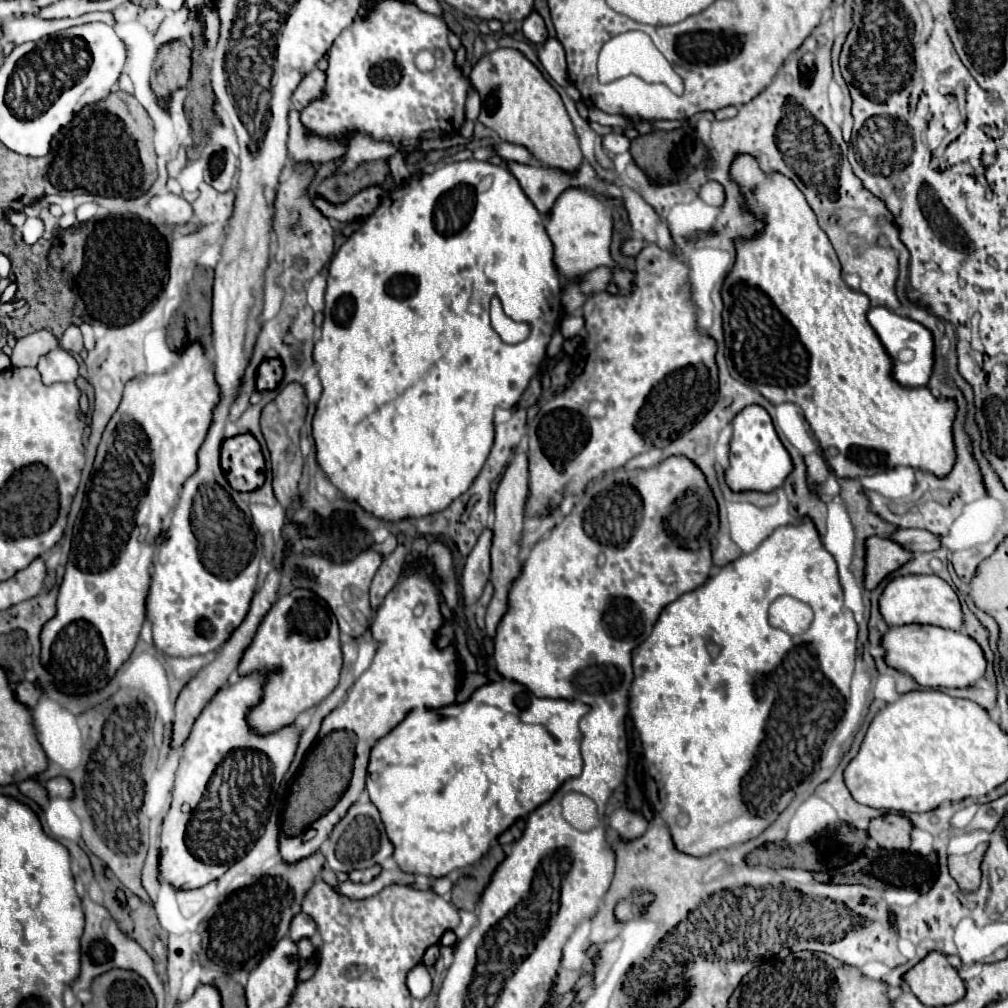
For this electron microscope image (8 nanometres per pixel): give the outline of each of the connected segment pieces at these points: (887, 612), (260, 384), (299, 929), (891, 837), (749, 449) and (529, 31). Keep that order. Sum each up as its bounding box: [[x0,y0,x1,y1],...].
[[879,574,963,630],[257,358,283,390],[289,912,317,942],[867,814,911,850],[725,404,793,492],[523,10,547,44]]

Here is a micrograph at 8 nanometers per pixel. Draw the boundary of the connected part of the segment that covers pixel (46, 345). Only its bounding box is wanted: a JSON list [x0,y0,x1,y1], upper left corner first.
[11,330,59,366]

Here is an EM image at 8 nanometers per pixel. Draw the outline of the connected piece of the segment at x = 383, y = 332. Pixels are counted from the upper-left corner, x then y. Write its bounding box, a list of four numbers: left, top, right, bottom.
[313,160,563,522]

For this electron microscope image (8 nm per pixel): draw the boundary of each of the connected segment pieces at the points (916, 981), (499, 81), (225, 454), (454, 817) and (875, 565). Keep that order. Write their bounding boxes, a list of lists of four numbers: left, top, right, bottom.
[[903,952,965,1006],[471,48,583,172],[221,434,265,492],[367,680,591,876],[865,538,911,590]]

